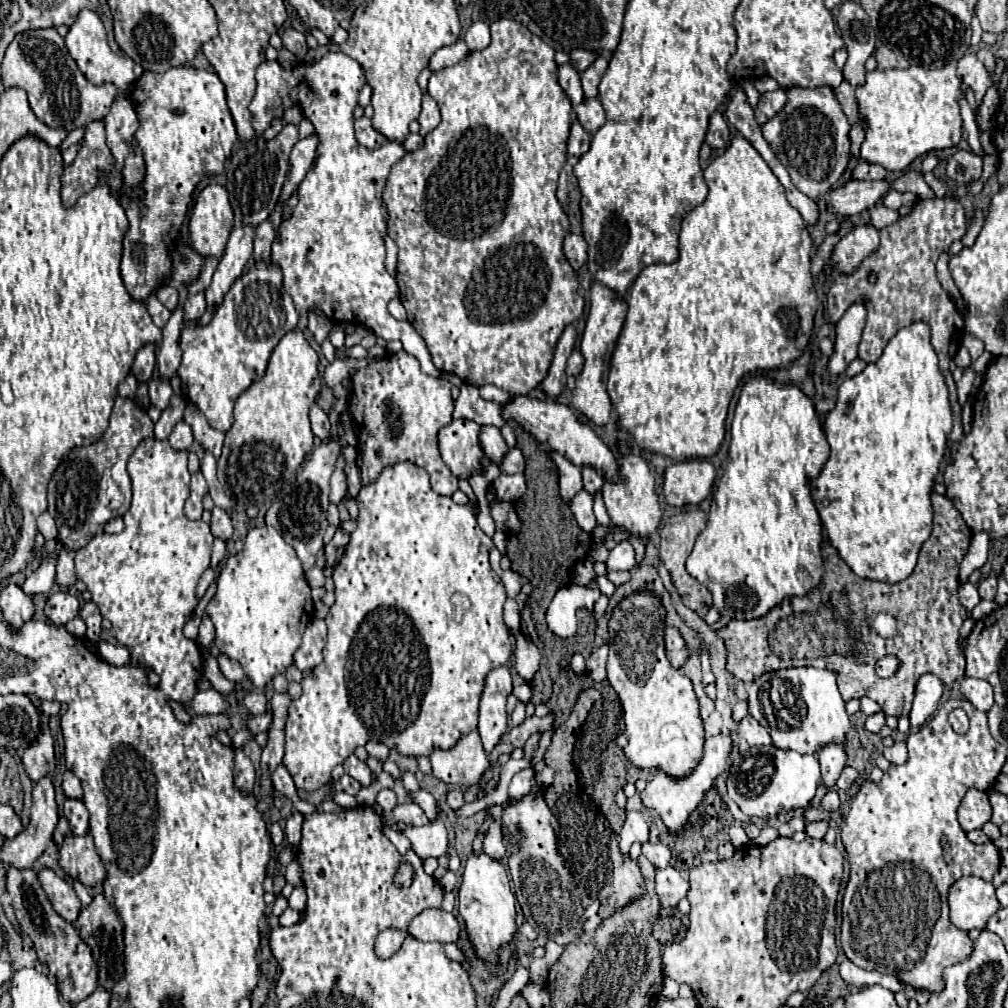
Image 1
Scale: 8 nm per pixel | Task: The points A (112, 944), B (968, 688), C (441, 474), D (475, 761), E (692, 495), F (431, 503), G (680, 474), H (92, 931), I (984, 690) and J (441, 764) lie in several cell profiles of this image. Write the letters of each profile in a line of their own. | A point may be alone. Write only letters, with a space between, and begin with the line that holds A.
A H
B I
C
D J
E G
F

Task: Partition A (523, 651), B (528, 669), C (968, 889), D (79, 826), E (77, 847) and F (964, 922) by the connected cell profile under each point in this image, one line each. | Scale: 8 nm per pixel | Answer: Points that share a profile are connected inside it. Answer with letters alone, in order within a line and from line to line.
A B
C F
D
E

